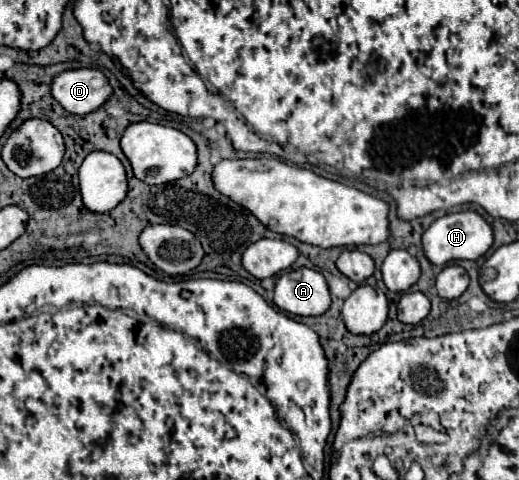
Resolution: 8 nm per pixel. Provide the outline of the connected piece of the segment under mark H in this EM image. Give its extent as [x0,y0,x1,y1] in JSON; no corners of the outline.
[423,211,493,265]

